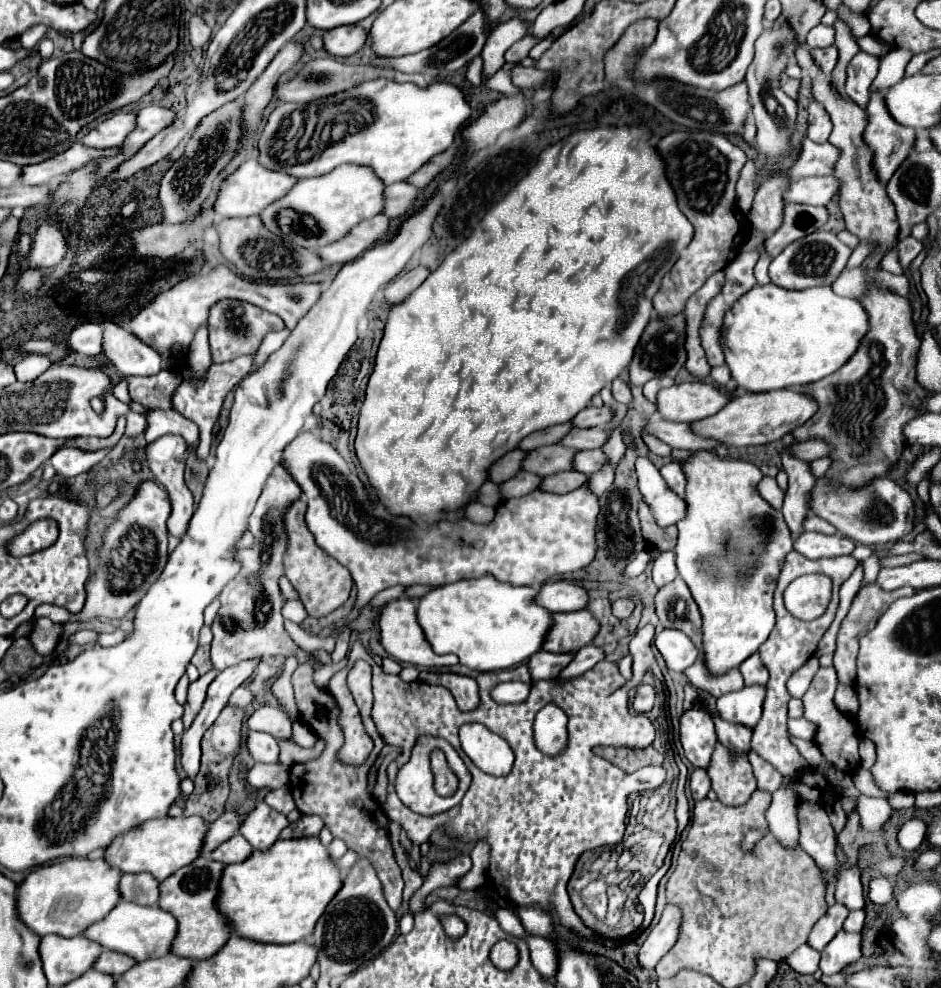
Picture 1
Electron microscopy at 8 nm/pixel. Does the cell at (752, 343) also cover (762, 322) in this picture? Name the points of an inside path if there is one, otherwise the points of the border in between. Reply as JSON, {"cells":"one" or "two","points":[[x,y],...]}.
{"cells":"one","points":[[758,333]]}

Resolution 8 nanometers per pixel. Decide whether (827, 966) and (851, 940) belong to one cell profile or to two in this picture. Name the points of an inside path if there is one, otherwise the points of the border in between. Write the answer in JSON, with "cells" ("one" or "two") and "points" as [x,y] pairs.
{"cells":"one","points":[[835,951]]}

